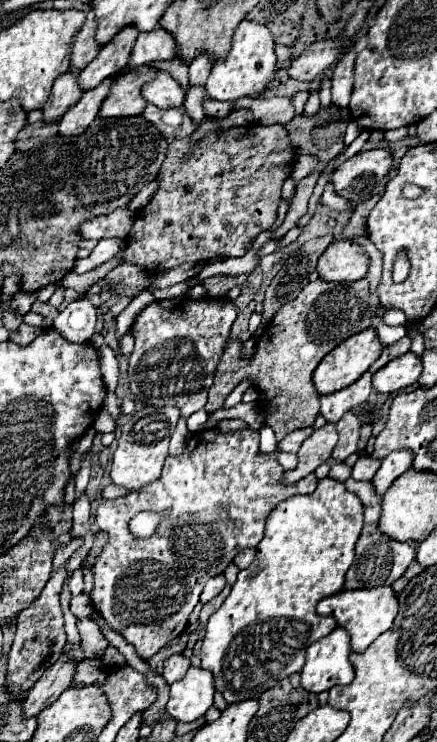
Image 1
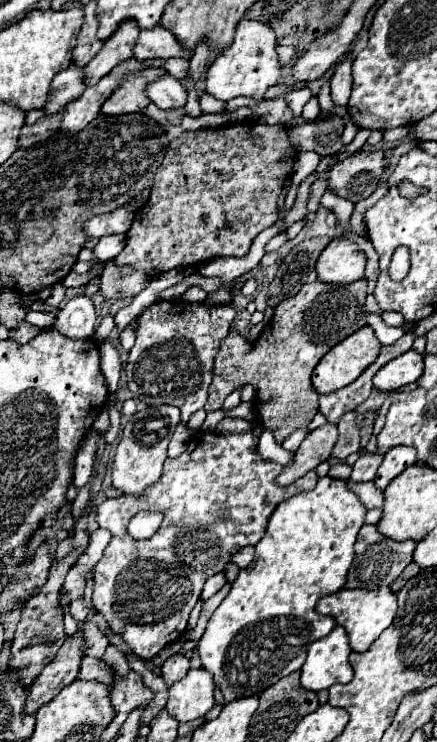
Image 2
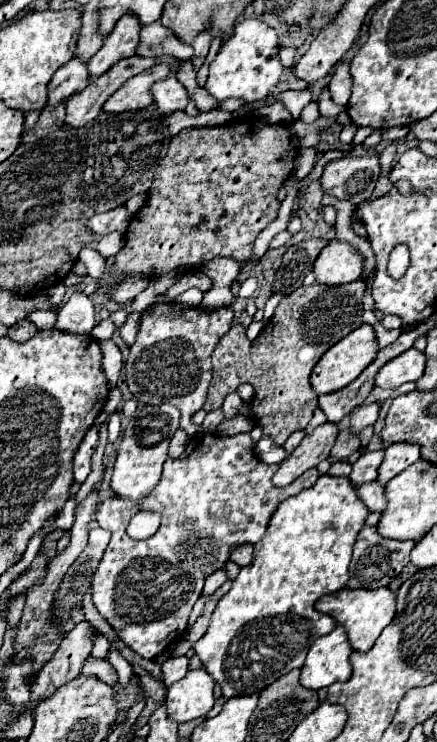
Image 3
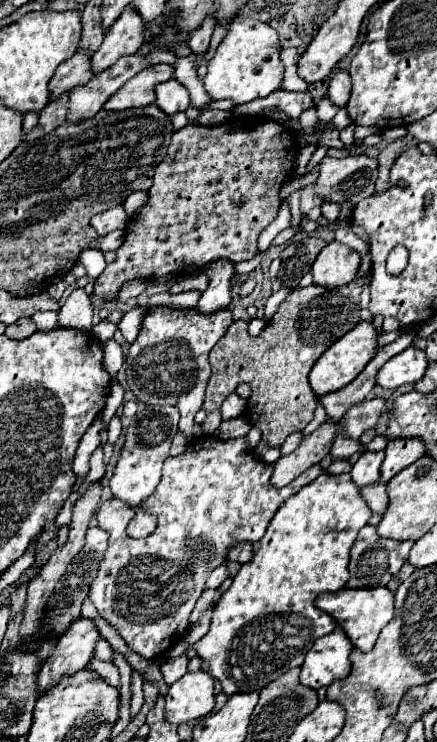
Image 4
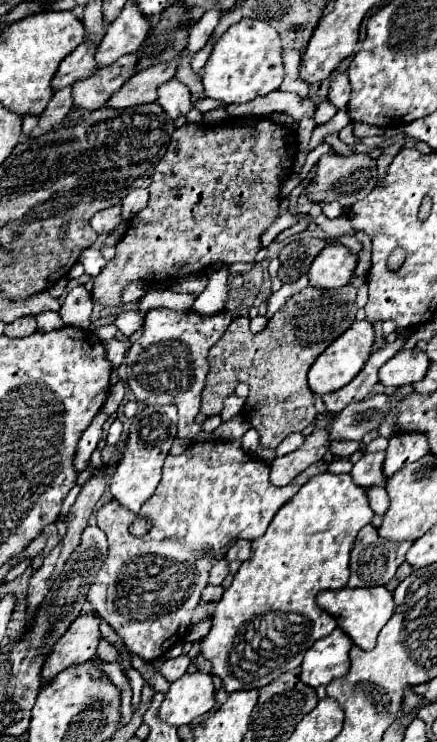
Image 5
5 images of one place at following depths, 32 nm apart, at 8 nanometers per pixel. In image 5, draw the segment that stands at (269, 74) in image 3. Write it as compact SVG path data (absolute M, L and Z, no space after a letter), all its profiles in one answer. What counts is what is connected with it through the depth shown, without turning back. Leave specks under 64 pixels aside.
M242 20L232 24L212 50L204 66L204 94L226 104L244 104L256 96L266 96L278 90L284 80L282 42L278 32L264 20Z

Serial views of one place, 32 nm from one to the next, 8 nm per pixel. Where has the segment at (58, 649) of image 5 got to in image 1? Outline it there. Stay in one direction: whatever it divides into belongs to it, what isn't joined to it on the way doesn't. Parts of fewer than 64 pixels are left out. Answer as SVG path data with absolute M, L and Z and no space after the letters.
M66 654L60 656L60 660L44 672L44 676L34 684L32 692L28 692L26 700L22 702L22 716L34 718L40 710L48 708L48 704L54 704L58 696L72 684L72 676L76 674L76 662L68 660Z

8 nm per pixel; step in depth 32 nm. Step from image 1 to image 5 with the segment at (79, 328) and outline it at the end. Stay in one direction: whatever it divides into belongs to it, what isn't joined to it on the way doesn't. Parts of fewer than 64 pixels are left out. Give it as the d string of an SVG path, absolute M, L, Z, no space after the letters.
M84 286L72 288L70 294L64 298L64 304L60 308L60 318L62 318L64 326L74 326L74 328L88 330L90 324L92 324L92 320L90 320L92 306L94 306L94 300L86 292Z

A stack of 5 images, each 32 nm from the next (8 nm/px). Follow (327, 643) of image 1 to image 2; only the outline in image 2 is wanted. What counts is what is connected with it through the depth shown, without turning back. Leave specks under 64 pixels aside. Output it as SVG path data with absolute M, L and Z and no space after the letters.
M336 626L328 636L312 642L302 666L302 686L312 692L320 692L338 682L348 684L354 674L348 662L350 652L348 634L340 626Z

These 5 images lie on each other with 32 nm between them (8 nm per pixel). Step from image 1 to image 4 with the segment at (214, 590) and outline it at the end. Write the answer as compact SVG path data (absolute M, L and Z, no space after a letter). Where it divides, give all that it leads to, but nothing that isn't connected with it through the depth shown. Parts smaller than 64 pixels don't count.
M222 564L222 568L216 568L216 570L208 576L208 580L206 580L206 590L216 590L216 588L220 588L220 584L222 584L226 578L228 578L228 568L226 568L226 564Z

